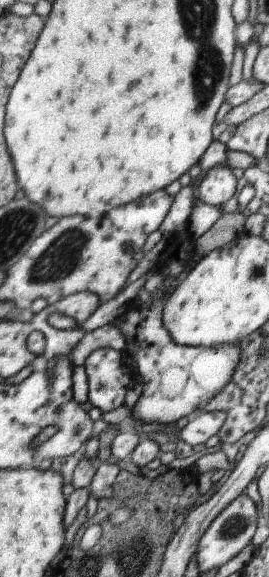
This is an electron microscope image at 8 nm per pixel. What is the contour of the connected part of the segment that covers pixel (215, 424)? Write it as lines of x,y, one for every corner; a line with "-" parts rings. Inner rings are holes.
222,411
197,413
182,429
182,441
190,446
205,445
210,437
220,432
226,419
227,414

